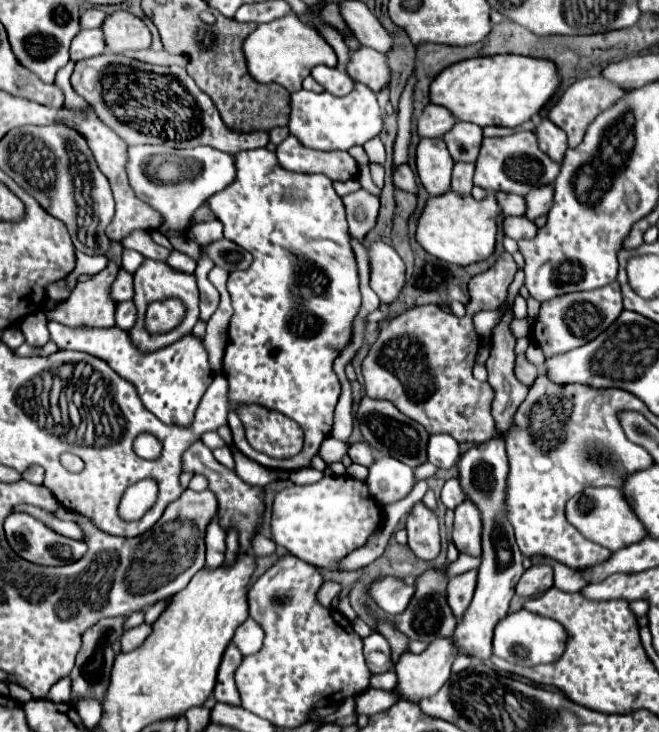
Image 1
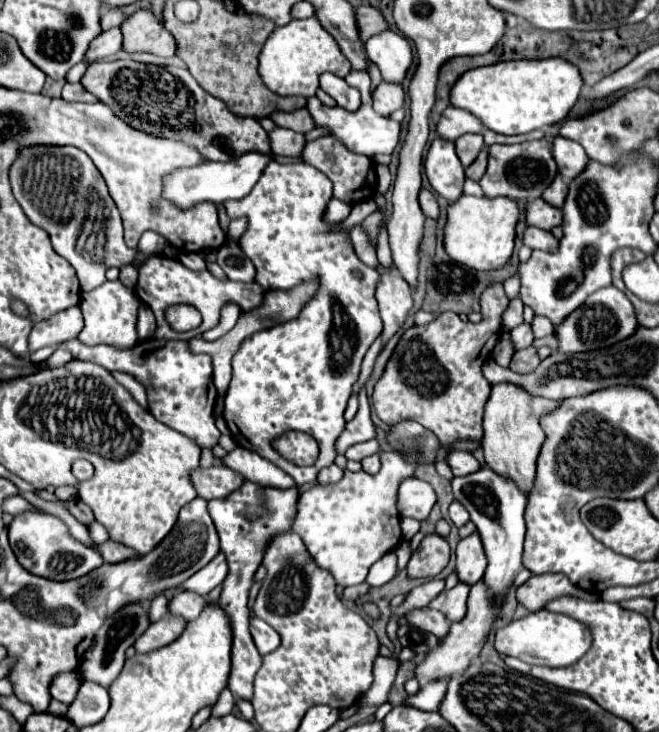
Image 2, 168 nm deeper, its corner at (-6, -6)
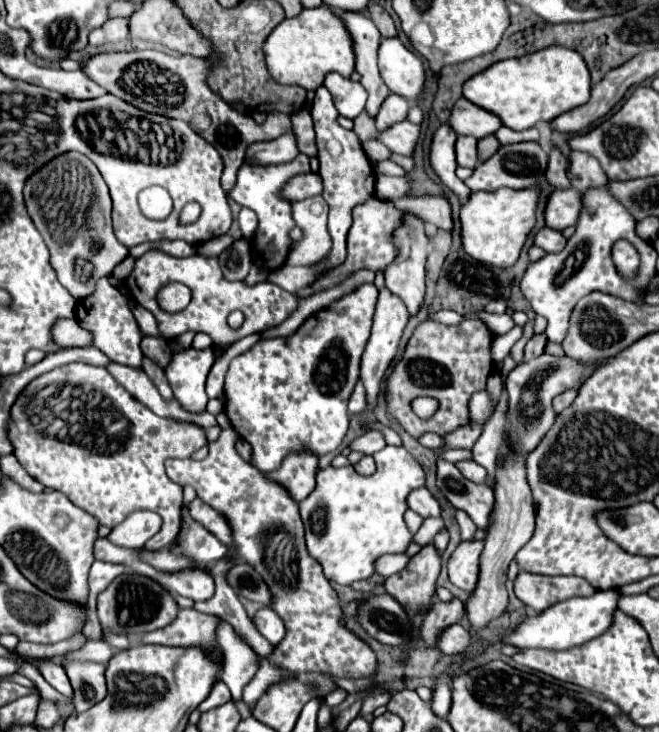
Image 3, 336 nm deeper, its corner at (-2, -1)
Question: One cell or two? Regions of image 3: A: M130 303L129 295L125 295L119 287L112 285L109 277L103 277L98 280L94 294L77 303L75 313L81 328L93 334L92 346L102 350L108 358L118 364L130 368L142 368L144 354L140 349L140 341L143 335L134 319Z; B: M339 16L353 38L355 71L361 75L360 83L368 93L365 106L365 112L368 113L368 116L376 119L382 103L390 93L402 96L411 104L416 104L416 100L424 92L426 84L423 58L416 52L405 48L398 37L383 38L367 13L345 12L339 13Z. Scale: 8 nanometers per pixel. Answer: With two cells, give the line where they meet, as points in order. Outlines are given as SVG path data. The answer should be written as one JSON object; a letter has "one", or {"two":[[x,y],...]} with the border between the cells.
{"A":"one","B":{"two":[[383,38],[378,43],[376,62],[381,79],[390,92]]}}

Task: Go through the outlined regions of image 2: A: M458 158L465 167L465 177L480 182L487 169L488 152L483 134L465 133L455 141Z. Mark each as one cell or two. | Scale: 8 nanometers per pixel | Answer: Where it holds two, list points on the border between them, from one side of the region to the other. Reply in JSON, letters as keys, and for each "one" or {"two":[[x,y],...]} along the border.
{"A":{"two":[[485,146],[475,158],[465,168]]}}

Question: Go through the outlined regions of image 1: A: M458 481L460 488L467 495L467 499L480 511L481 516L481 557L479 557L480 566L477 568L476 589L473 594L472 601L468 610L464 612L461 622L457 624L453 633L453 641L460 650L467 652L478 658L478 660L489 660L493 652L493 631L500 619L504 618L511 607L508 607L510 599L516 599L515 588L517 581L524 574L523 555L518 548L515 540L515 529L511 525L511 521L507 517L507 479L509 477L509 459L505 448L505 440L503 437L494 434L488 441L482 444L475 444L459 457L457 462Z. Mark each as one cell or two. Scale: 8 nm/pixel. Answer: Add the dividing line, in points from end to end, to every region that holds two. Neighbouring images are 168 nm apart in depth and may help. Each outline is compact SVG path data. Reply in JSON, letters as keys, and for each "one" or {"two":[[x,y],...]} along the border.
{"A":"one"}

